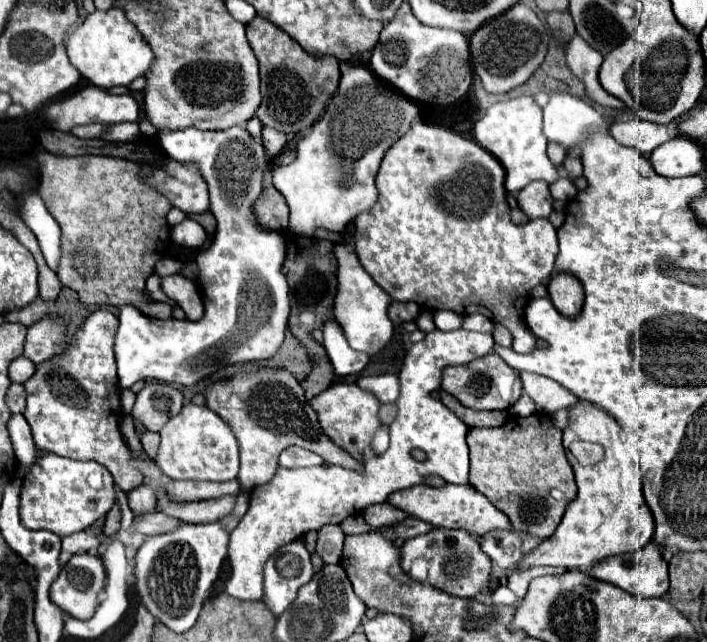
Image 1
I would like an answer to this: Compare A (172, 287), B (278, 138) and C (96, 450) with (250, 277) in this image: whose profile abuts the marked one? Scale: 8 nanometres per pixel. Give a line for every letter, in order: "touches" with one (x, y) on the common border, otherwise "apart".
A: touches (202, 303)
B: touches (264, 148)
C: touches (113, 350)

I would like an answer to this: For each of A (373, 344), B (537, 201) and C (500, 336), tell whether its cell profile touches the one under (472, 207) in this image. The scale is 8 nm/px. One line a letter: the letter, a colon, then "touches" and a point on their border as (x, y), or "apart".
A: touches (370, 275)
B: touches (538, 218)
C: touches (508, 329)

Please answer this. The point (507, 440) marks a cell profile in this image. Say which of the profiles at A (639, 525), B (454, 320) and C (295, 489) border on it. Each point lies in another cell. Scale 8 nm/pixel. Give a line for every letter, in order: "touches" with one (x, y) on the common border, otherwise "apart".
A: touches (574, 481)
B: apart
C: touches (469, 455)

